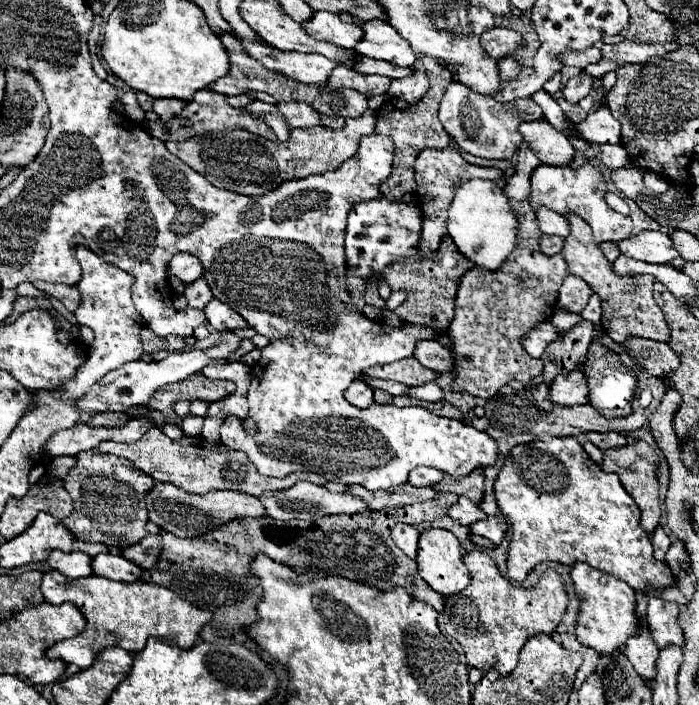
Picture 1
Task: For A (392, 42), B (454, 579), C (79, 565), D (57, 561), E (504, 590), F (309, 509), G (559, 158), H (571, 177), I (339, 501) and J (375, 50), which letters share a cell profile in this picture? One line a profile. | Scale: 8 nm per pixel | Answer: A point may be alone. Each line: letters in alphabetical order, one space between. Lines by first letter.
A J
B
C D
E
F I
G
H

